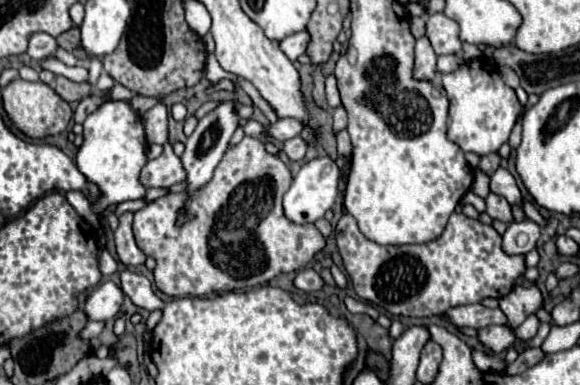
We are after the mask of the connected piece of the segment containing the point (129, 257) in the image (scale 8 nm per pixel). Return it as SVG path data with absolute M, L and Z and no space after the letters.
M123 212L119 216L119 228L115 230L115 246L117 246L117 256L125 266L139 266L145 264L147 256L135 244L131 222L133 222L133 212Z

